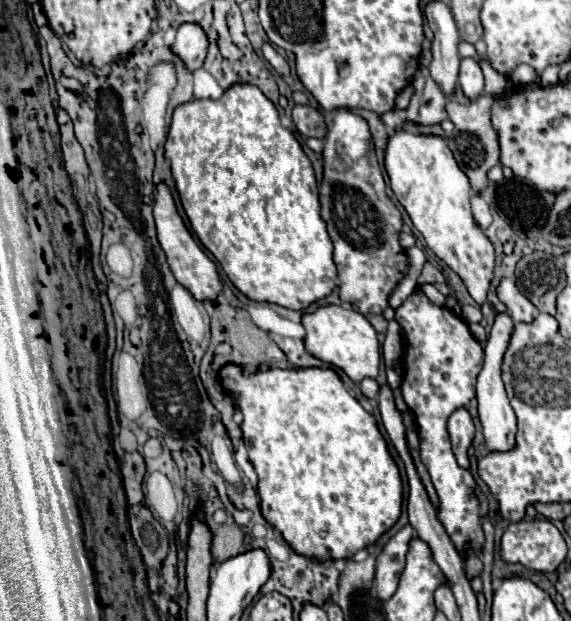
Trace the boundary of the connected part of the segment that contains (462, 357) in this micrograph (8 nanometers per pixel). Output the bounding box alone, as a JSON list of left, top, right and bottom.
[395,288,484,554]

